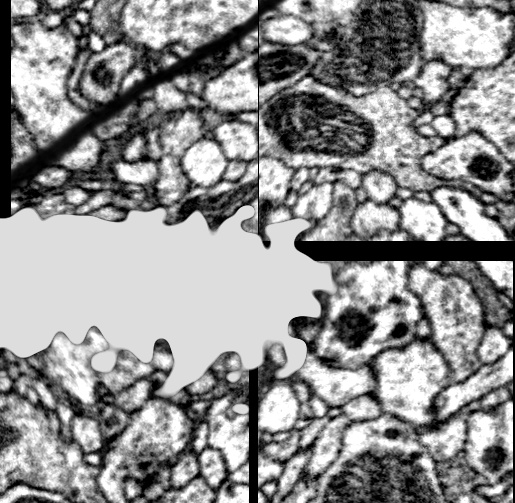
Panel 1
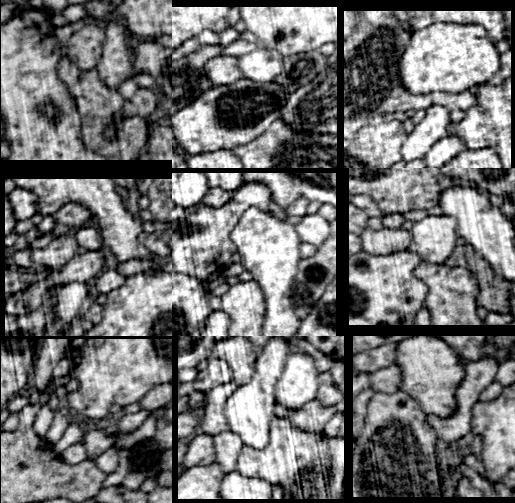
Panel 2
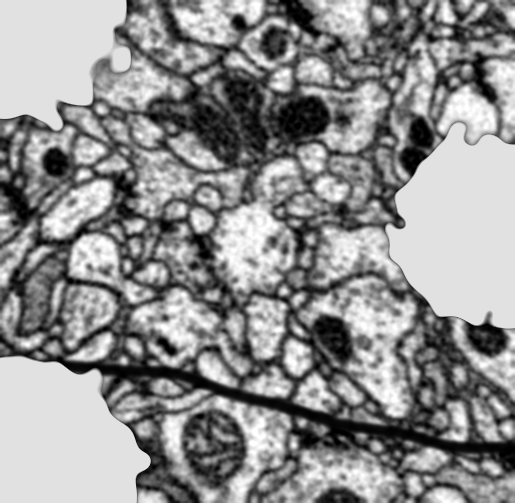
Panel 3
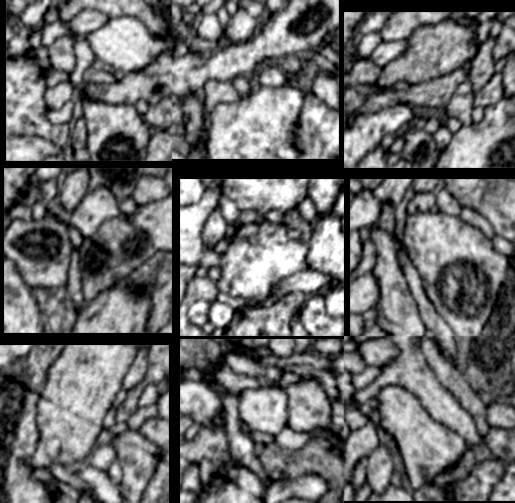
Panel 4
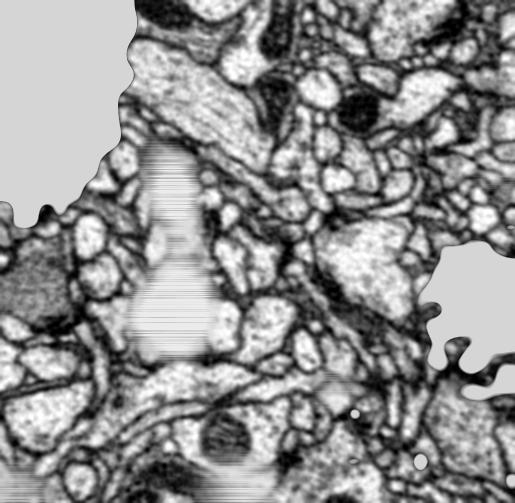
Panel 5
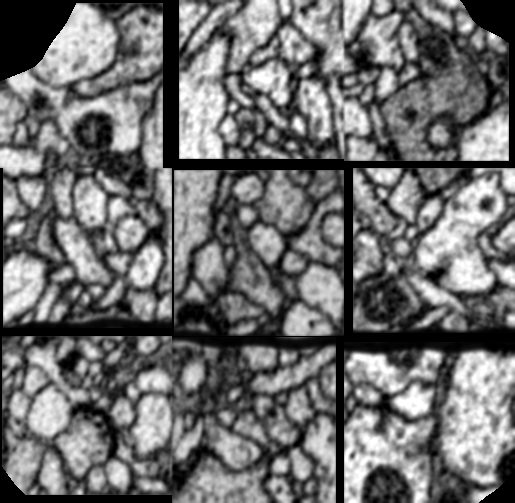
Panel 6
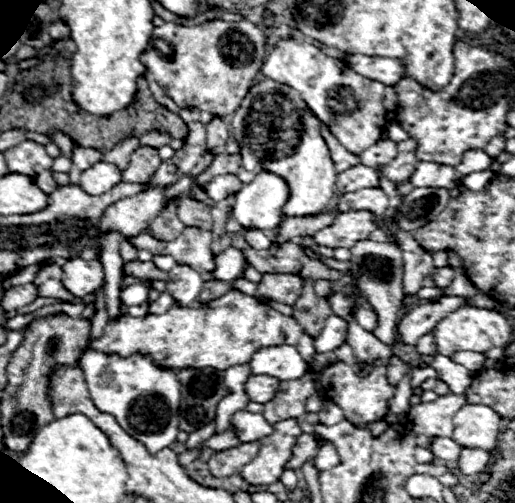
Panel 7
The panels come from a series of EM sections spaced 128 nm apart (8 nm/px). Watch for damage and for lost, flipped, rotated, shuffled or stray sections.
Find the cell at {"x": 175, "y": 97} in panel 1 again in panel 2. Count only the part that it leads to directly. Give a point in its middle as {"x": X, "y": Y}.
{"x": 147, "y": 81}

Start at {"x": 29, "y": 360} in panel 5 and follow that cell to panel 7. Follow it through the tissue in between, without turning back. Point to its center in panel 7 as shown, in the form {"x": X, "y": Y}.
{"x": 212, "y": 66}

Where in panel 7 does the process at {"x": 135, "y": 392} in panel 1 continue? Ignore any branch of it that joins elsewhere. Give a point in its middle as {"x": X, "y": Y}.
{"x": 345, "y": 230}

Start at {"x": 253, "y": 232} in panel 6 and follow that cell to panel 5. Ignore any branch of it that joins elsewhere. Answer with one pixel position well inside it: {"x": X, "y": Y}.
{"x": 232, "y": 258}

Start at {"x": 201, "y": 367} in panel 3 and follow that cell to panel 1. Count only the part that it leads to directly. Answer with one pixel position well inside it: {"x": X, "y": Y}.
{"x": 277, "y": 410}

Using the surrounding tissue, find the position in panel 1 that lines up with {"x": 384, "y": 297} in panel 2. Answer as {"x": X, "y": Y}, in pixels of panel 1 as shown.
{"x": 377, "y": 318}

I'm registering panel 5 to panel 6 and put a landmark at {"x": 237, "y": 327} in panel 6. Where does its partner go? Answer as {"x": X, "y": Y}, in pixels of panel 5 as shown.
{"x": 312, "y": 274}

